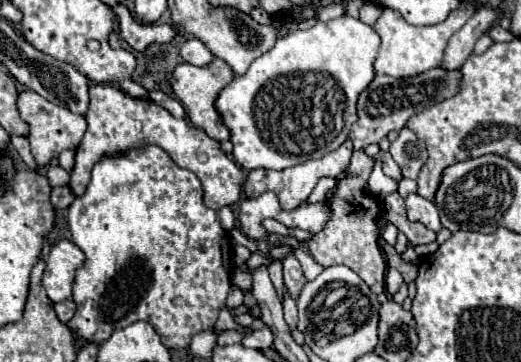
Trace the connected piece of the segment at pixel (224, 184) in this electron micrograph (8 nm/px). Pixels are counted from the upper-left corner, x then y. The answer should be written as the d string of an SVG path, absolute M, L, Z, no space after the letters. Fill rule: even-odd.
M106 83L90 85L90 105L86 121L88 121L88 131L84 133L76 149L76 163L70 173L70 189L74 195L84 195L90 183L90 171L100 159L108 155L128 153L144 145L158 145L172 157L172 161L178 167L196 173L196 177L202 181L206 197L204 203L210 209L218 211L226 205L234 205L240 199L244 181L242 169L220 151L220 143L210 139L202 129L194 127L186 119L172 117L164 107L156 105L154 101L130 97L114 85Z

